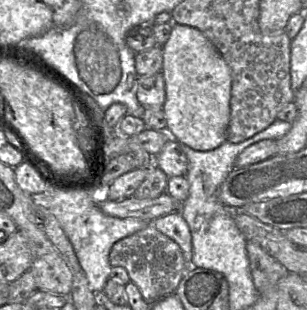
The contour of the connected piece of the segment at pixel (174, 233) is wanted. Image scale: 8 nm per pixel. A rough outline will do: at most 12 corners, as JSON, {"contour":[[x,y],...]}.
{"contour":[[182,214],[159,217],[154,226],[179,245],[185,271],[192,263],[192,236]]}

